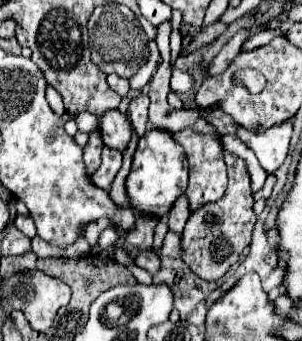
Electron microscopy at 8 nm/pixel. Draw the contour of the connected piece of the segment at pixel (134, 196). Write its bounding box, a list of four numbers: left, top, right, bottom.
[126,129,188,215]

